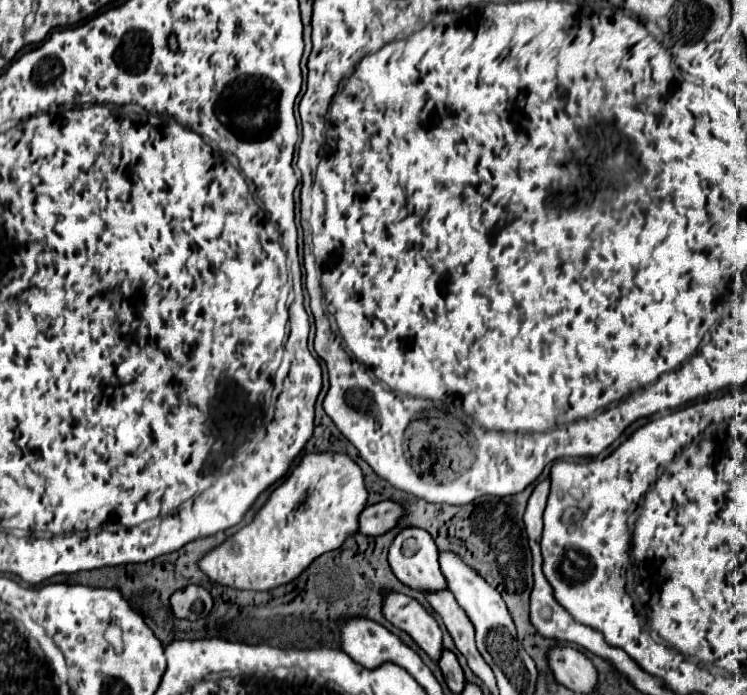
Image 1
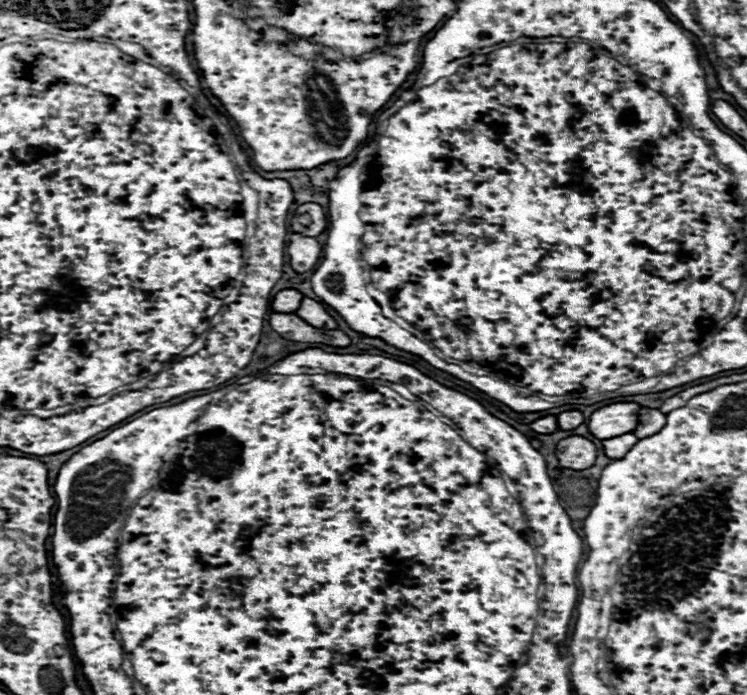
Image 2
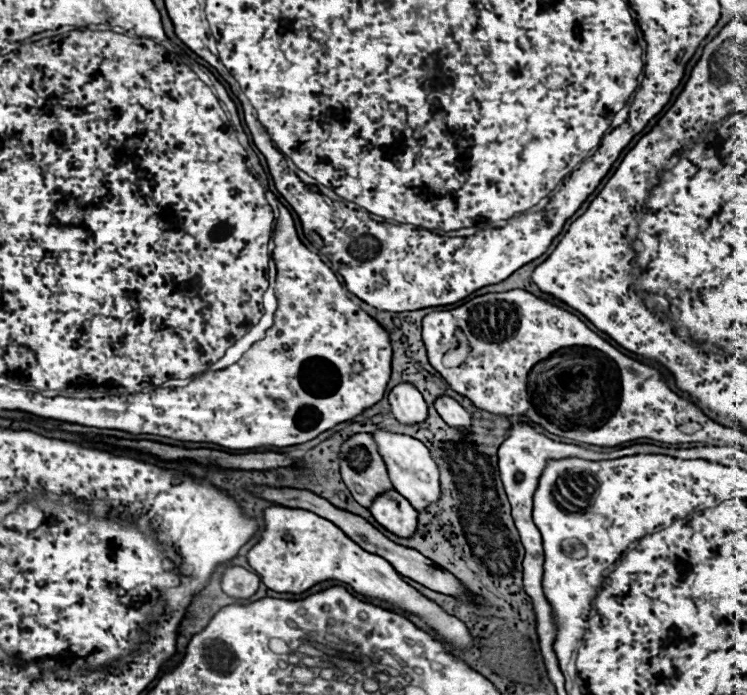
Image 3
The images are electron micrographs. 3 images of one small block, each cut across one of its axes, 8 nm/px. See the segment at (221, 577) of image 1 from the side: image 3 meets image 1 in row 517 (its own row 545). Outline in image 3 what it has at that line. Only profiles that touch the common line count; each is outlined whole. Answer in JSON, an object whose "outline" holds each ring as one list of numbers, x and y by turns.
{"outline":[[272,506,264,510,264,532,260,542,248,552,248,564,256,570,260,580,274,592,302,594,326,580,340,580,350,584,358,594,384,600,410,614,422,618,436,630,454,650,472,648,472,634,462,620,444,612,436,602,422,596,416,588,406,584,402,576,380,556,362,550,336,524,302,508]]}

